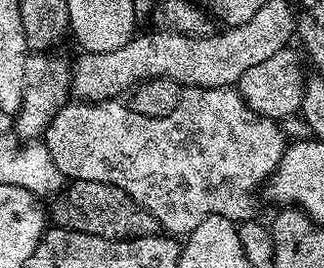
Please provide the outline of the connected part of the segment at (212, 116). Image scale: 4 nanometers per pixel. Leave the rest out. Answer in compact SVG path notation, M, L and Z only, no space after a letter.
M188 87L177 110L154 122L144 120L126 103L119 103L123 102L118 99L69 102L59 109L47 128L45 143L49 154L53 154L53 162L57 162L57 168L65 178L89 179L91 182L119 186L157 220L164 233L176 238L186 237L188 232L197 230L197 226L213 214L221 214L221 218L236 222L252 219L256 215L255 200L250 192L266 185L288 145L285 133L276 121L256 114L234 87Z

